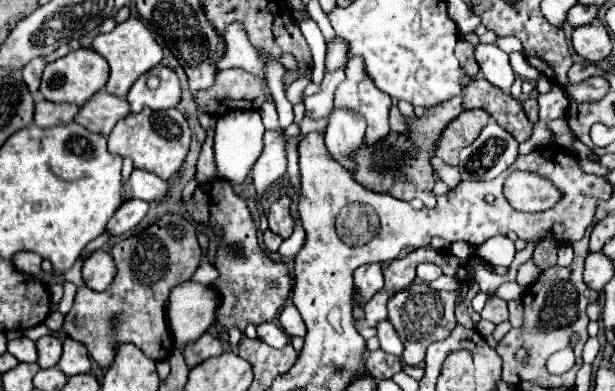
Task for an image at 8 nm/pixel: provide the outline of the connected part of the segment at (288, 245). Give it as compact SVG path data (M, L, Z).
M296 211L292 216L295 220L294 234L292 234L288 240L284 240L282 246L278 248L278 254L280 254L280 256L296 256L298 250L302 248L302 244L304 244L304 236L306 236L306 234L304 234L304 230L302 230L299 214Z

